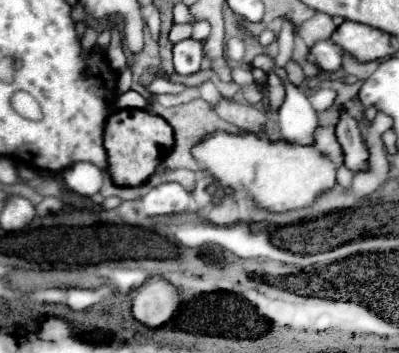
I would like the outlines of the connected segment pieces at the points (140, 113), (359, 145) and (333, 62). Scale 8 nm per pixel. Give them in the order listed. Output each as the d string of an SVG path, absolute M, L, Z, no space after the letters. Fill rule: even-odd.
M145 109L113 111L105 125L103 145L109 157L109 173L115 185L135 187L135 185L145 183L149 175L155 173L157 165L163 161L163 155L171 151L171 143L173 143L171 125L165 119L159 119L159 115L153 115Z
M341 109L339 123L337 123L337 139L345 153L345 167L353 173L369 169L369 147L363 141L359 123L355 117L349 115L347 109Z
M317 41L309 49L307 61L317 65L323 71L335 71L341 67L341 55L343 55L343 51L337 45L333 45L331 41Z

